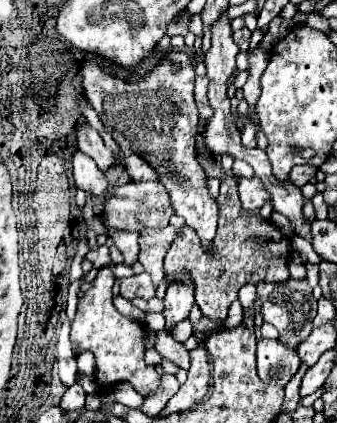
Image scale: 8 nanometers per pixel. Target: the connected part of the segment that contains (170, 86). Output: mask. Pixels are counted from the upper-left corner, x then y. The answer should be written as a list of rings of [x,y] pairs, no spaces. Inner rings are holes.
[[[165,53],[163,61],[139,83],[127,85],[123,79],[111,77],[95,63],[83,65],[83,89],[85,97],[99,113],[105,129],[113,135],[117,145],[151,161],[159,173],[159,181],[171,195],[171,205],[177,215],[185,219],[185,225],[195,229],[201,247],[209,253],[217,231],[219,209],[217,201],[209,195],[207,177],[195,159],[195,135],[199,131],[199,113],[193,99],[195,69],[187,53]],[[149,125],[149,127],[147,127]],[[117,127],[117,129],[111,129]]]

